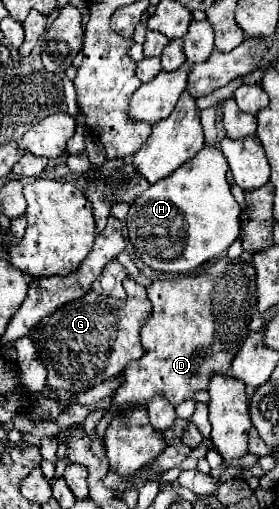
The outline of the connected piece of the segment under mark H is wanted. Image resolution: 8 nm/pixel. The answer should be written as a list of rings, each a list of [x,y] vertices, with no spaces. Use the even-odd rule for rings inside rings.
[[[204,146],[192,160],[188,160],[176,172],[172,172],[172,176],[158,180],[144,194],[136,198],[126,218],[128,238],[146,266],[170,274],[192,272],[204,262],[222,256],[228,250],[228,246],[240,236],[240,204],[230,194],[226,172],[228,172],[228,162],[224,154],[216,146],[210,148]]]

